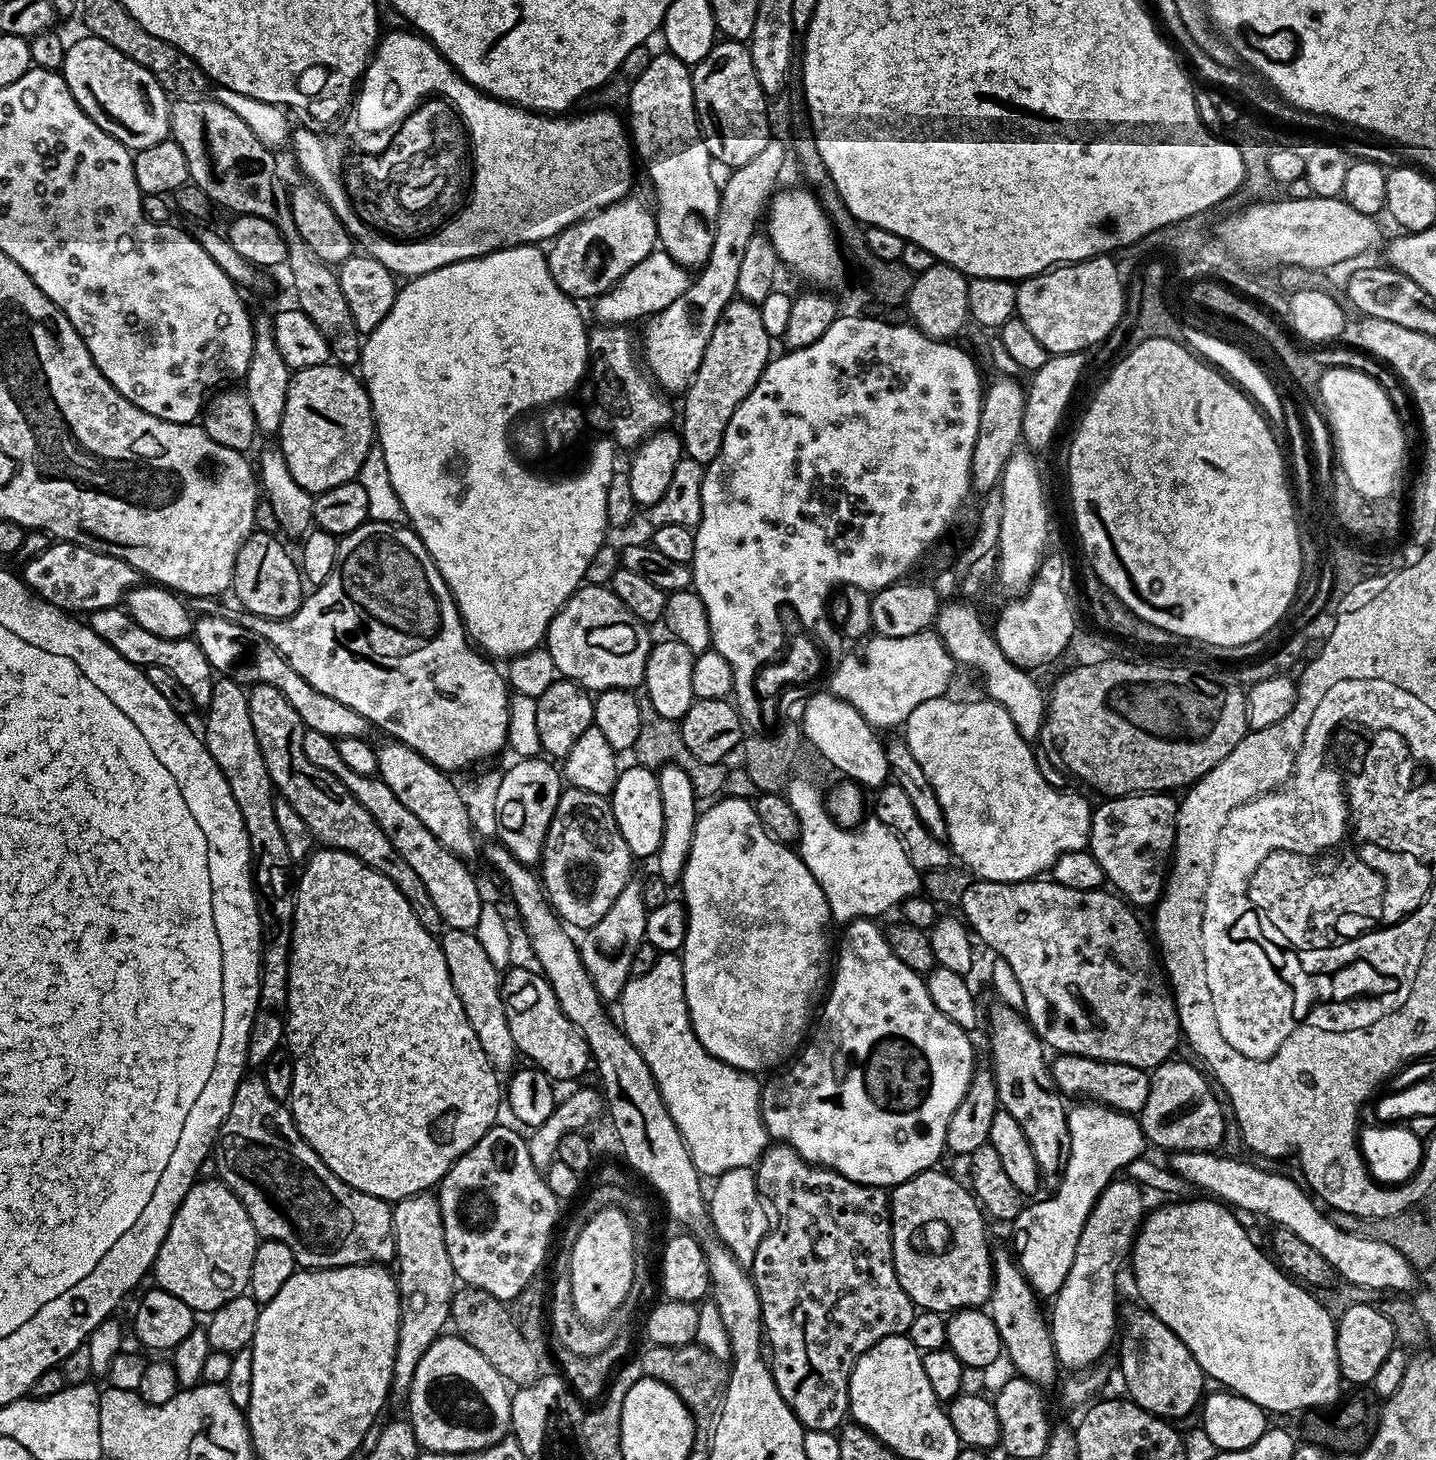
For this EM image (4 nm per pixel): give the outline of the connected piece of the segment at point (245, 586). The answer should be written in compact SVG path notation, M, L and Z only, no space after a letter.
M252 531L238 550L230 592L236 595L237 602L246 611L253 612L253 617L261 620L287 620L300 609L306 595L306 584L287 546L278 537L260 531Z

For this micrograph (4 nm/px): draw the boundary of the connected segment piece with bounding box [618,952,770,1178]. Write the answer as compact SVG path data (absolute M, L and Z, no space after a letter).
M675 952L657 955L647 974L632 976L626 982L618 1007L619 1023L638 1054L646 1058L666 1110L674 1118L701 1177L715 1178L735 1168L752 1168L770 1144L760 1116L762 1084L753 1073L714 1058L698 1042L686 1006L683 959Z

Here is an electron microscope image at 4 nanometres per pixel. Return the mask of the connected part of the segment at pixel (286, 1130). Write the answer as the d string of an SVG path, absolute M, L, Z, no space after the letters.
M245 1078L236 1087L236 1100L220 1128L214 1159L219 1179L246 1206L257 1237L286 1242L297 1265L304 1270L345 1268L359 1264L387 1265L396 1255L392 1204L342 1182L318 1158L318 1154L300 1137L292 1113L279 1100L273 1100L263 1078Z

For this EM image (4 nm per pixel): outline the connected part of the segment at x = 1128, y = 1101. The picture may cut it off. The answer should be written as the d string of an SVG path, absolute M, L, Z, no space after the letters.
M1060 1054L1055 1059L1050 1064L1052 1077L1065 1097L1076 1096L1072 1098L1105 1104L1108 1108L1129 1114L1139 1114L1142 1106L1146 1106L1146 1094L1150 1094L1150 1076L1145 1069L1118 1062L1091 1060L1089 1056Z

